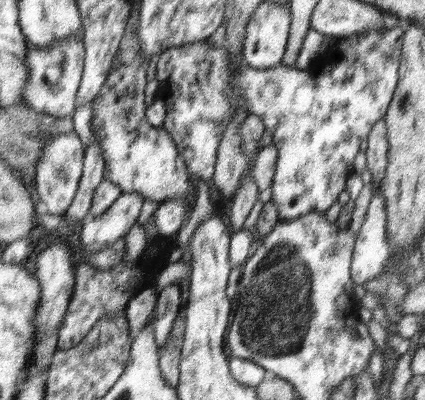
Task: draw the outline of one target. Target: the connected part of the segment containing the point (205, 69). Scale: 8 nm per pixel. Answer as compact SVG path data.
M399 27L387 31L367 29L351 36L340 36L337 61L341 63L327 63L327 67L315 67L313 71L310 67L299 69L282 62L267 69L255 69L241 59L230 61L224 45L221 48L209 47L207 39L172 47L160 55L155 67L160 87L167 89L163 128L175 142L189 173L207 181L213 177L217 148L228 121L235 108L245 105L250 114L262 119L278 151L274 178L269 188L277 205L278 219L291 221L314 211L325 213L338 201L339 194L346 189L345 182L354 173L353 163L361 149L361 139L365 139L373 124L383 120L387 113L399 81L403 36L403 29Z

